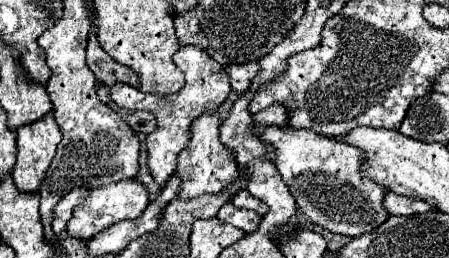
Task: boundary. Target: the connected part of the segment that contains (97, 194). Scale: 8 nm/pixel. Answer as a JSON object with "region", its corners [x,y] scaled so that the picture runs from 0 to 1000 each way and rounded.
{"region":[[[283,698],[283,705],[265,705],[265,713],[238,713],[238,721],[203,729],[189,783],[176,798],[176,814],[163,822],[163,845],[149,868],[149,899],[158,915],[194,938],[212,907],[220,907],[225,891],[252,876],[256,860],[296,853],[296,845],[314,837],[318,814],[327,806],[327,783],[332,783],[332,736],[305,698]]]}

